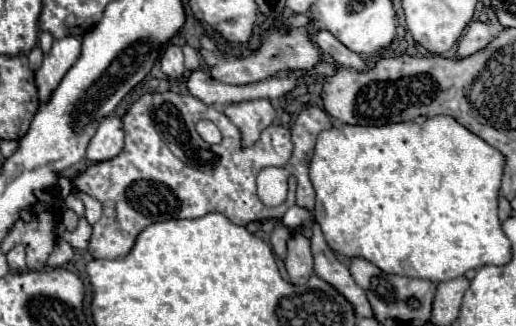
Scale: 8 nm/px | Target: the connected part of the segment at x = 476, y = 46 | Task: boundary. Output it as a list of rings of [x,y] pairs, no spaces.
[[[473,21],[473,23],[467,27],[467,33],[461,37],[461,41],[459,41],[459,45],[457,45],[455,59],[463,59],[463,57],[469,57],[469,55],[481,51],[491,39],[493,39],[493,37],[491,37],[491,27],[489,27],[489,23]]]

